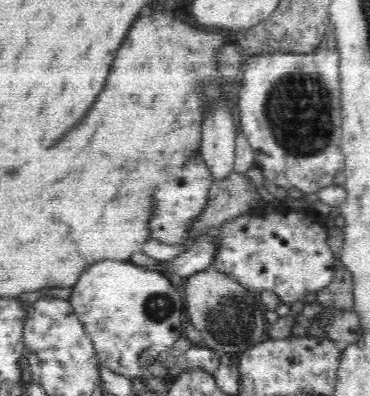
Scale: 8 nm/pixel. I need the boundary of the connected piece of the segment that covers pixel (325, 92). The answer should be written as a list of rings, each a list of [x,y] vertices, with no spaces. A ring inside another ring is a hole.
[[[317,49],[312,53],[287,54],[263,53],[246,56],[242,65],[243,79],[237,82],[234,94],[239,107],[239,123],[254,154],[254,163],[261,168],[264,177],[283,189],[299,189],[303,193],[315,193],[333,184],[337,171],[345,167],[345,155],[341,150],[342,113],[338,49]]]

